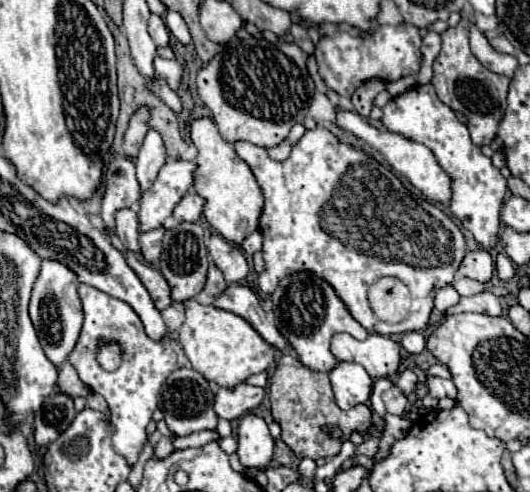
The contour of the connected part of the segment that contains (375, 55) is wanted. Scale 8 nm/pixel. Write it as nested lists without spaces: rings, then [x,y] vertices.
[[[407,23],[377,25],[371,33],[359,35],[335,31],[329,37],[321,37],[315,49],[315,59],[325,85],[341,97],[351,97],[359,85],[373,77],[383,81],[397,81],[407,75],[417,75],[421,67],[421,33],[419,27]]]

